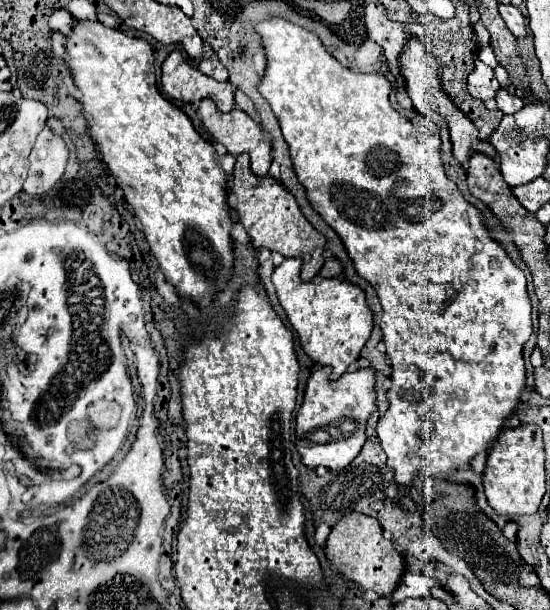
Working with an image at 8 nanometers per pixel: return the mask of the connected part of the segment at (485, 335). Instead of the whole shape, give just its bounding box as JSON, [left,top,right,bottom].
[256,19,532,487]

